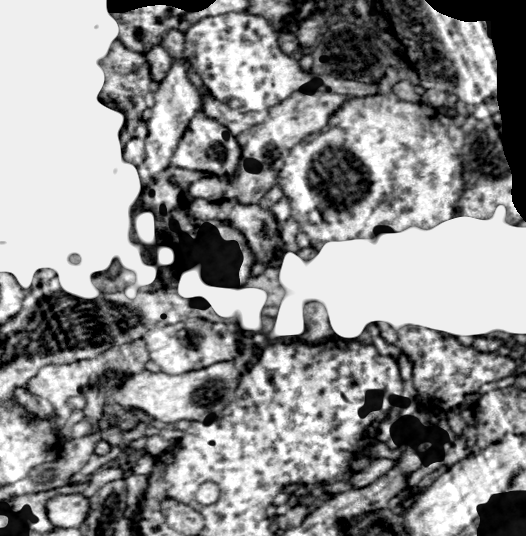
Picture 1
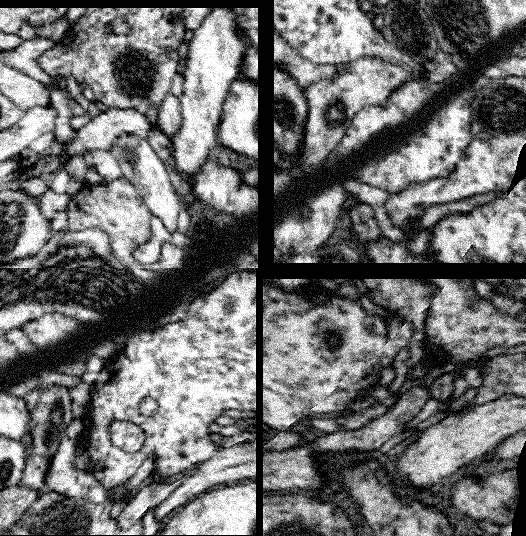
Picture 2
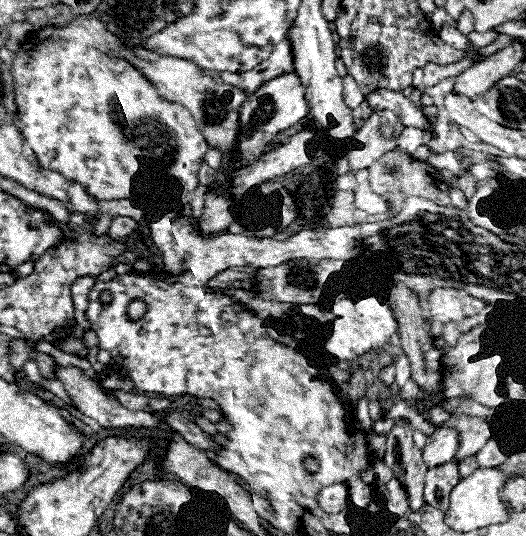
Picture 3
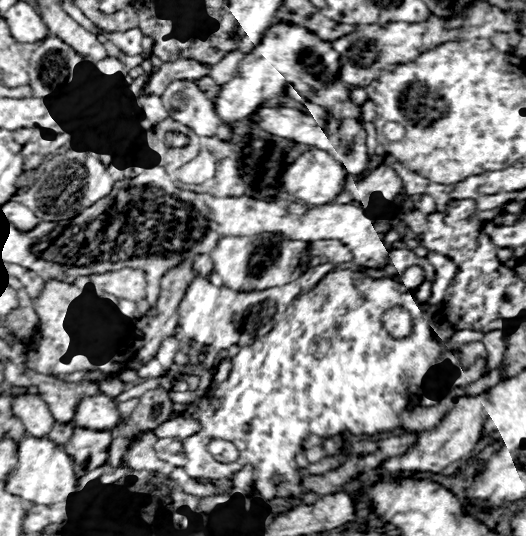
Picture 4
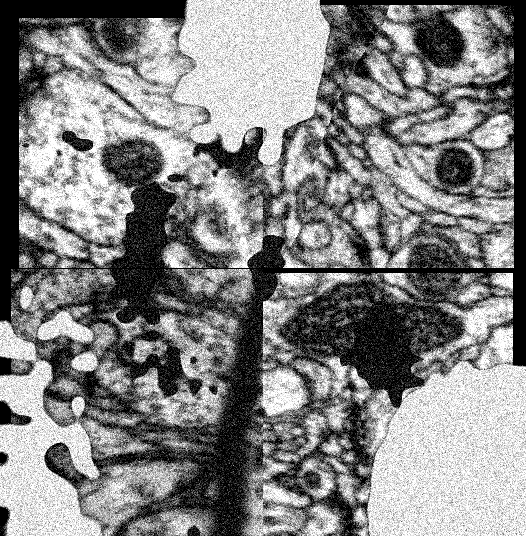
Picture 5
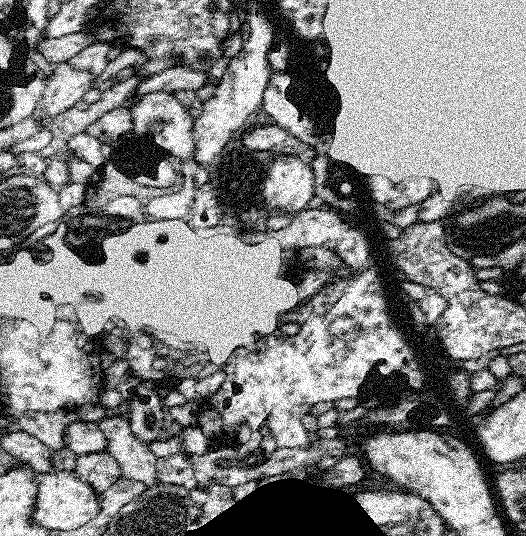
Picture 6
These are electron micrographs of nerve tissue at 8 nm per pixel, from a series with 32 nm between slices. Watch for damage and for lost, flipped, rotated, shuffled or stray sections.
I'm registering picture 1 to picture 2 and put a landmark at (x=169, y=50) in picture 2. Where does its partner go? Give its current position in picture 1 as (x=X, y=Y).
(x=135, y=99)

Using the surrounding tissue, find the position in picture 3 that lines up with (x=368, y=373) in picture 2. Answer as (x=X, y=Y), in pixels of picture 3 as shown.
(x=121, y=354)

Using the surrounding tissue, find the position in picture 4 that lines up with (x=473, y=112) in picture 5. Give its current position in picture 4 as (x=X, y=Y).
(x=50, y=7)

